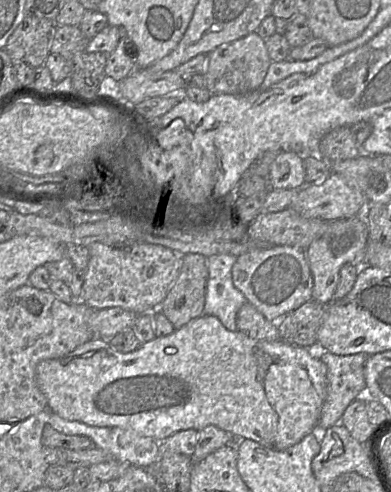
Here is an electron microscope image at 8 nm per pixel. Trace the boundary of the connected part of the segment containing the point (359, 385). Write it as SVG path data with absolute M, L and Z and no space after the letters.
M317 343L313 346L304 348L307 348L312 356L319 358L327 367L327 395L321 409L318 423L312 431L312 434L317 436L328 428L336 424L341 424L340 420L342 415L350 403L366 394L364 367L368 357L370 356L367 354L339 356L331 352L327 352L326 349L317 345Z

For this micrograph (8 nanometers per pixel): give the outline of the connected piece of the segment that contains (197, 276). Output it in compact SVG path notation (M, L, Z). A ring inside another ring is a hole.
M186 254L180 259L179 275L158 308L175 330L203 315L207 281L206 257Z

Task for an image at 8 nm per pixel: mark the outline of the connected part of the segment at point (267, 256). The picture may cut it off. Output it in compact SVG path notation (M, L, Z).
M275 245L244 253L232 267L232 281L246 300L273 323L312 299L313 277L305 249L301 248Z

